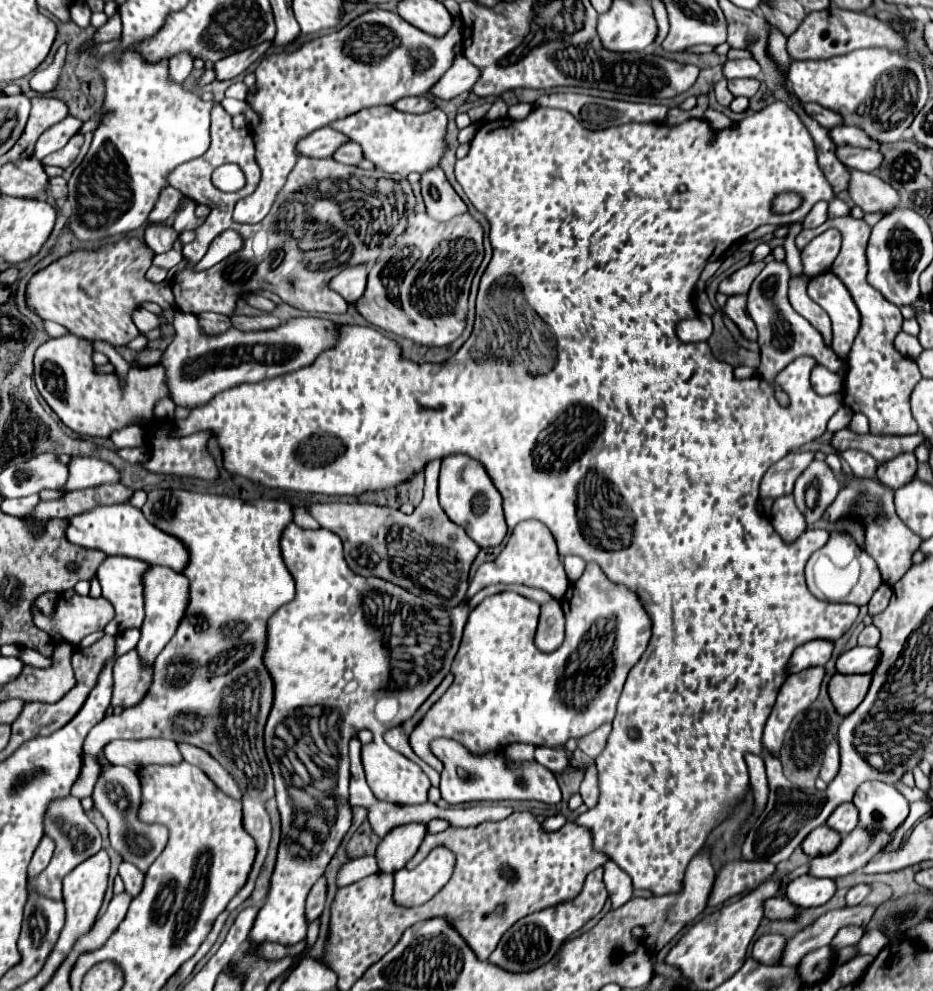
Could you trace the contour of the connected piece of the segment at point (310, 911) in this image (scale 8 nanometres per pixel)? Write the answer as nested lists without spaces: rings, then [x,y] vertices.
[[[322,875],[310,895],[308,895],[308,901],[306,901],[306,915],[308,915],[308,921],[314,921],[322,911],[324,911],[324,905],[326,905],[326,877]]]

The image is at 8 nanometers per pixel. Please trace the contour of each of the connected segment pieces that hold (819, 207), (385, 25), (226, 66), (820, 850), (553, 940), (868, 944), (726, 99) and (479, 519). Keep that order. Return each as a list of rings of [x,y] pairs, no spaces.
[[[816,203],[816,205],[810,209],[810,213],[806,215],[804,227],[806,227],[806,229],[818,227],[818,225],[822,225],[826,219],[828,219],[828,203]]]
[[[372,9],[354,21],[350,21],[346,27],[342,27],[336,33],[328,33],[322,37],[316,37],[312,41],[306,41],[296,51],[272,55],[260,61],[256,67],[256,91],[246,95],[246,103],[260,115],[260,125],[254,129],[254,143],[256,143],[256,157],[258,165],[262,169],[260,185],[252,195],[246,199],[240,199],[234,207],[234,221],[238,223],[258,223],[262,221],[274,201],[280,193],[290,167],[294,167],[296,161],[296,145],[300,139],[304,139],[308,133],[330,125],[330,121],[338,117],[346,117],[350,113],[356,113],[364,107],[374,105],[392,105],[402,97],[408,95],[426,95],[438,79],[450,69],[454,61],[454,45],[462,39],[462,21],[454,19],[454,27],[446,37],[434,39],[410,23],[406,23],[398,13],[384,11],[384,9]]]
[[[262,43],[258,47],[248,47],[244,51],[238,51],[238,53],[232,53],[220,61],[214,63],[214,69],[216,69],[216,79],[220,81],[226,81],[226,79],[234,79],[238,77],[242,71],[246,71],[258,57],[262,57],[266,53],[266,49],[270,47],[272,43]]]
[[[822,825],[822,827],[814,829],[814,833],[810,833],[810,837],[806,837],[806,841],[802,843],[802,849],[808,857],[828,855],[840,845],[840,841],[842,841],[840,833],[834,833],[834,829],[830,829],[828,825]]]
[[[596,867],[584,882],[582,893],[570,901],[570,903],[562,903],[558,907],[548,907],[542,911],[536,911],[520,921],[516,921],[500,939],[498,947],[492,951],[490,961],[502,969],[512,969],[514,973],[518,971],[530,971],[536,969],[538,965],[544,965],[546,961],[550,961],[556,951],[560,949],[560,945],[572,935],[576,933],[582,925],[586,925],[592,917],[596,917],[604,903],[606,903],[606,887],[602,883],[602,867]]]
[[[866,929],[864,937],[858,941],[858,945],[862,945],[862,953],[860,953],[860,955],[872,955],[872,957],[878,957],[878,953],[888,945],[888,937],[882,935],[880,931]]]
[[[718,81],[716,85],[714,85],[714,91],[716,91],[716,101],[720,103],[720,105],[724,105],[724,107],[728,107],[730,103],[732,103],[732,93],[728,91],[728,87],[726,87],[726,81]]]
[[[454,455],[442,461],[438,495],[440,505],[450,521],[460,525],[480,547],[496,547],[502,543],[506,535],[506,523],[502,521],[502,497],[498,497],[498,491],[478,461],[470,461],[470,457],[462,455]]]

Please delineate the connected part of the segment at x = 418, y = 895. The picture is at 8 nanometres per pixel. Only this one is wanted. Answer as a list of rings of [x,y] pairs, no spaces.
[[[432,849],[430,855],[412,871],[400,869],[394,873],[394,901],[406,907],[416,907],[434,897],[450,879],[454,855],[444,849]]]

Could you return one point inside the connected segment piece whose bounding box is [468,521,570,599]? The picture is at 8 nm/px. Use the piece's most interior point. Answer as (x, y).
(530, 558)

